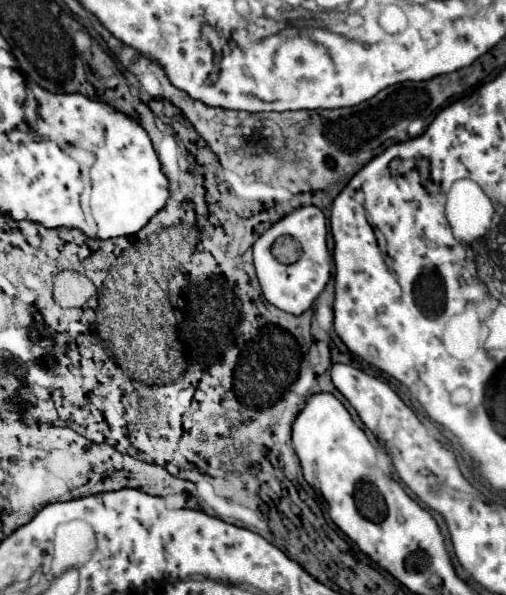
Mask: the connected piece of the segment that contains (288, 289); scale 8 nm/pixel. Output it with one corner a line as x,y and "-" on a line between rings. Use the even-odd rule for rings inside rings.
302,206
298,210
294,210
292,214
284,216
282,220
278,220
272,228
268,228
254,244
254,266
256,266
256,275
259,280
262,294
268,302
272,302
276,308
300,316
306,310
310,310
310,306
314,304
314,300
318,298
318,294
322,292
326,286
326,282
330,280
330,252
328,252
328,244
326,237
326,217
316,206
-
278,236
292,236
294,240
300,242
302,246
302,256
298,262
294,264
278,264
270,252
274,240

